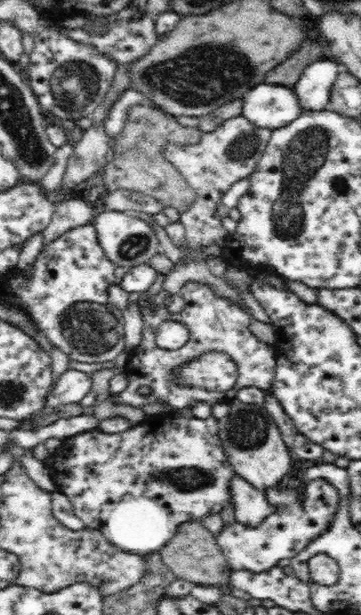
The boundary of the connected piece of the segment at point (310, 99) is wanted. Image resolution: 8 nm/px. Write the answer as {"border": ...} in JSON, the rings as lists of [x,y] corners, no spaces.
{"border":[[[330,58],[310,63],[305,67],[293,87],[298,109],[303,112],[327,109],[333,84],[341,70],[342,66]]]}

